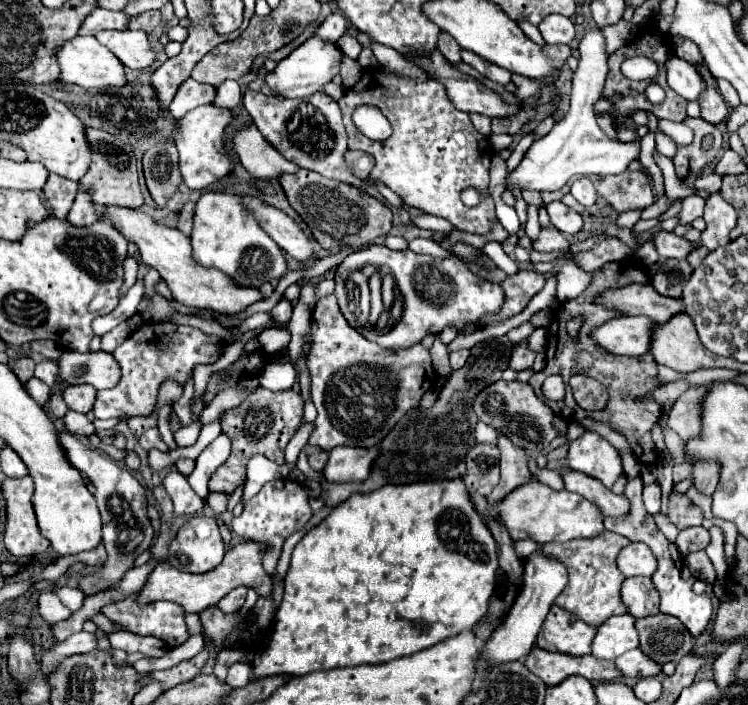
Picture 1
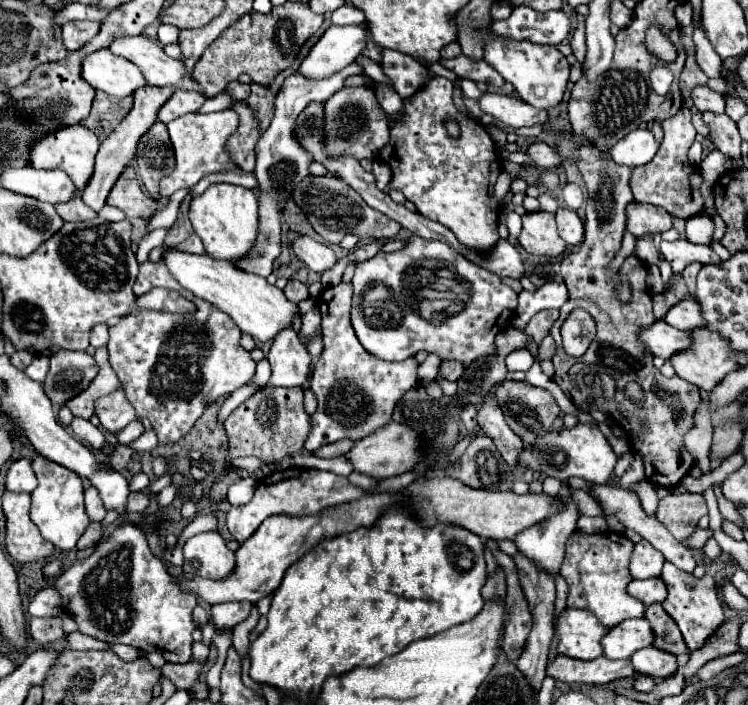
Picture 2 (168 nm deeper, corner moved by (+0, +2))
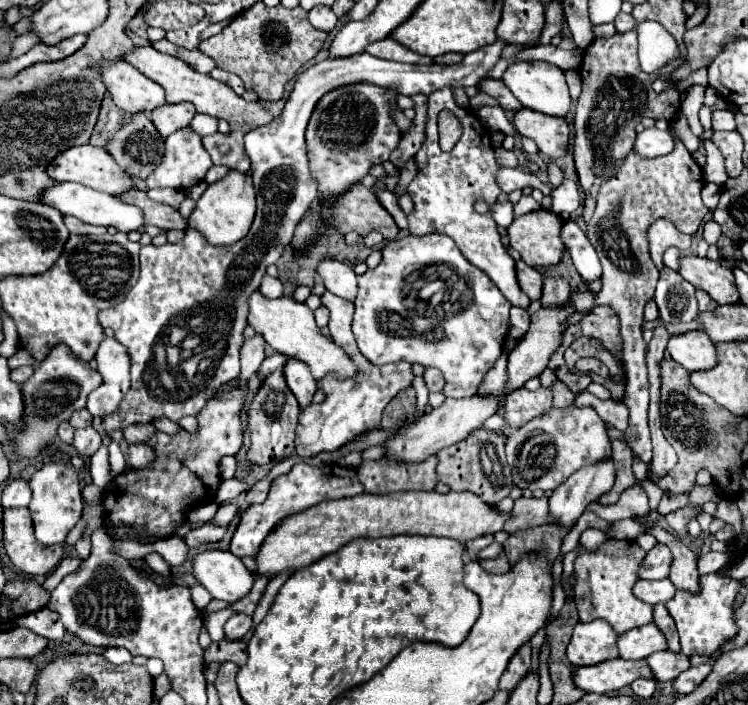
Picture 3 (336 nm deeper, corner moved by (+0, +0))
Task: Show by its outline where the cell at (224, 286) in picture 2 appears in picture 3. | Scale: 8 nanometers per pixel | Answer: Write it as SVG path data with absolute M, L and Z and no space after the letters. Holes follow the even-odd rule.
M253 292L249 298L249 324L255 328L255 332L263 334L265 342L275 348L277 352L301 360L311 368L313 378L319 382L327 374L335 374L337 380L353 378L357 374L357 366L353 360L345 354L343 348L339 348L329 336L323 336L319 326L315 324L313 312L305 306L295 302L293 298L281 296L275 300L269 300L261 296L261 292Z

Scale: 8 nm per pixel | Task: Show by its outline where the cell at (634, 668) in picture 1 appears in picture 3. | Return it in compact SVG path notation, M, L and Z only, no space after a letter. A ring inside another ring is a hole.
M657 652L649 656L647 662L659 682L675 680L681 672L691 668L689 658L685 654L675 654L675 652Z

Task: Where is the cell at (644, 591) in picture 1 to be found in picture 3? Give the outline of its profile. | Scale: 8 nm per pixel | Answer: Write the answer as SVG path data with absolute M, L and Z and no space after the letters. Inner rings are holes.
M639 580L637 584L635 584L635 588L633 588L633 594L637 596L637 598L641 598L643 602L647 602L647 604L659 604L659 602L669 602L673 596L675 596L675 588L673 588L673 584L669 582L669 580Z

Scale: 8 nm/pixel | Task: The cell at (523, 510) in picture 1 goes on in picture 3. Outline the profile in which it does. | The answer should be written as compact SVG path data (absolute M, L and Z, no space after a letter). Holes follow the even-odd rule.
M395 492L395 494L367 494L345 500L325 500L309 512L301 512L293 520L285 520L269 540L257 552L257 568L261 574L277 576L283 570L305 568L319 558L337 552L341 546L355 538L379 538L397 534L421 534L421 536L445 536L461 544L503 530L509 514L495 512L481 498L471 492Z

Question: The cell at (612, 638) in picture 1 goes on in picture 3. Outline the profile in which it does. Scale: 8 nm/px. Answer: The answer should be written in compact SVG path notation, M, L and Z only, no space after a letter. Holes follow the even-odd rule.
M655 624L633 628L619 636L619 656L627 660L643 660L653 652L667 650L667 640Z

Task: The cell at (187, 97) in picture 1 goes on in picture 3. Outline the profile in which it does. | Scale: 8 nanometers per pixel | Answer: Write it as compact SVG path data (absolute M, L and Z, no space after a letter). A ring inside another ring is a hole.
M165 104L165 108L157 108L157 112L151 112L149 118L153 122L153 126L157 128L157 132L167 138L169 134L187 128L193 120L195 112L191 104Z

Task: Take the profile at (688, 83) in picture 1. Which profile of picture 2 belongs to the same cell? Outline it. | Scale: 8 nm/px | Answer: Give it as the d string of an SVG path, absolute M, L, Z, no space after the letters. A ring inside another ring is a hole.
M707 84L695 86L691 90L691 100L699 108L699 112L705 112L705 110L711 110L715 114L725 112L725 98L719 92L711 90Z

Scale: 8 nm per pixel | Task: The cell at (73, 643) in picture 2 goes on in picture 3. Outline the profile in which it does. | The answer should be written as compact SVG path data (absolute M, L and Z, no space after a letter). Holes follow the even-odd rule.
M105 648L105 650L103 650L103 656L105 656L109 662L115 662L115 664L131 662L131 658L133 658L125 648Z

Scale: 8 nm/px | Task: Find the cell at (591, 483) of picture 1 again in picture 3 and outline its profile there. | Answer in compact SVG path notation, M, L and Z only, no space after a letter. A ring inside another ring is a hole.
M645 524L645 526L649 528L649 534L653 534L657 538L657 542L669 546L673 552L669 580L675 584L675 588L687 590L691 594L699 594L701 588L699 588L699 572L697 572L695 552L683 540L679 540L675 534L671 534L659 526L651 526L651 524Z

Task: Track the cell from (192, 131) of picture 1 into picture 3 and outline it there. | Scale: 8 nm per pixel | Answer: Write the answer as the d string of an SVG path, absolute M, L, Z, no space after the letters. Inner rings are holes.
M183 128L165 140L163 162L147 176L147 188L189 190L205 178L211 166L201 136L191 128Z

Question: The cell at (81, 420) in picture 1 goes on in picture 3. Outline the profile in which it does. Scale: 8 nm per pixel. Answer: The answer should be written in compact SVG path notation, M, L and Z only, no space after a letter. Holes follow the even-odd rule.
M93 426L83 428L83 430L75 430L75 440L73 440L75 450L79 452L79 456L89 458L95 454L95 450L101 446L101 436L97 434L97 430Z

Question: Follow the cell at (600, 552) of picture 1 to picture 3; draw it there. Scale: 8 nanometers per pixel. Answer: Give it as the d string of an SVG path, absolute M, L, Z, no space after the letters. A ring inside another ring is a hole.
M607 540L597 552L583 552L575 560L575 604L579 620L607 620L617 634L629 628L639 628L653 622L653 606L633 596L633 586L639 580L637 570L645 558L645 550L633 540Z

